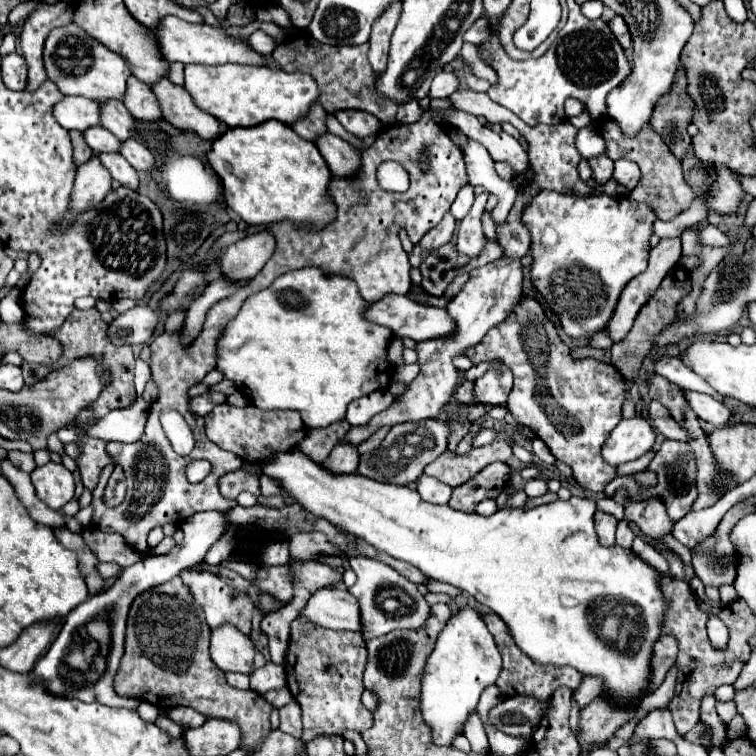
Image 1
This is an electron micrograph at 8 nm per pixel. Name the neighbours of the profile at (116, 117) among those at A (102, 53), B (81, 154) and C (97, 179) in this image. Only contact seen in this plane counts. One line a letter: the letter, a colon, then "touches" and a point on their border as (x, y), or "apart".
A: touches (111, 100)
B: apart
C: apart

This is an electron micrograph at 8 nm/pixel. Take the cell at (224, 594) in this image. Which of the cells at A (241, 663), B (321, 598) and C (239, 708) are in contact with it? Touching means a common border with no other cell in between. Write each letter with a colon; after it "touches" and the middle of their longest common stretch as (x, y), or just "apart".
A: touches (234, 627)
B: apart
C: touches (195, 600)

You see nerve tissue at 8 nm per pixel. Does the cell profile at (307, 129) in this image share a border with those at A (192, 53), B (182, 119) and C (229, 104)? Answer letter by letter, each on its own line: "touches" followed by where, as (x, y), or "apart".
A: apart
B: apart
C: touches (306, 115)

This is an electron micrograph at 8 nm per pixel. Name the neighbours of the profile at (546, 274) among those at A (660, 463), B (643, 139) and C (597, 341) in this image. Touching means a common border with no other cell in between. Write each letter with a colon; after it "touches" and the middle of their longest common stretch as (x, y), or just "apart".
A: apart
B: touches (644, 202)
C: touches (595, 333)

